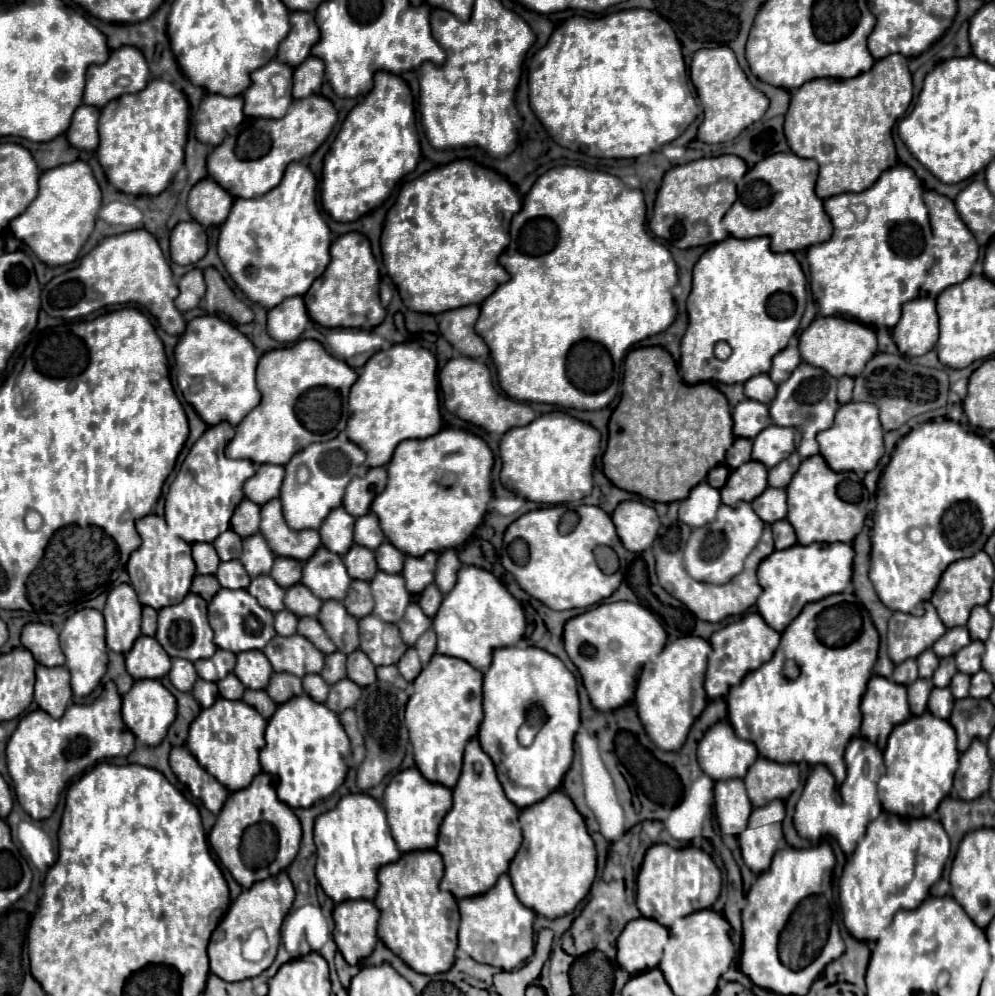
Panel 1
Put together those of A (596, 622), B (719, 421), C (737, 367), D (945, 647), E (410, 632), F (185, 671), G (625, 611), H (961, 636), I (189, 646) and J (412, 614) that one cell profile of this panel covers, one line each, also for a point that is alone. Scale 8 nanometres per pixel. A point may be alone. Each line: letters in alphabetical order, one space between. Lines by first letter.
A G
B
C
D H
E J
F
I

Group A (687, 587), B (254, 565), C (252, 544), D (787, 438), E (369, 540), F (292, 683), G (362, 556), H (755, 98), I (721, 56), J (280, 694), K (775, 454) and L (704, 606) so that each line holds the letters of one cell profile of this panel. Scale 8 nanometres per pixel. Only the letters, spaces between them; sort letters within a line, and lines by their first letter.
A L
B C
D K
E
F J
G
H I

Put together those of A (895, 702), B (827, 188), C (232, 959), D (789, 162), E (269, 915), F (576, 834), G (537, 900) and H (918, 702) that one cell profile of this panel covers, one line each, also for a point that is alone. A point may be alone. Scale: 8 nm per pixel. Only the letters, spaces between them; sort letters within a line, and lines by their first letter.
A
B
C E
D
F G
H

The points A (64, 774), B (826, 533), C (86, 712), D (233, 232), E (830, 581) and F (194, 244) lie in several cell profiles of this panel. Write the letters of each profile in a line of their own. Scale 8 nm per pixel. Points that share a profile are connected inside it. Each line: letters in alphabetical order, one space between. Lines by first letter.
A C
B
D
E
F

